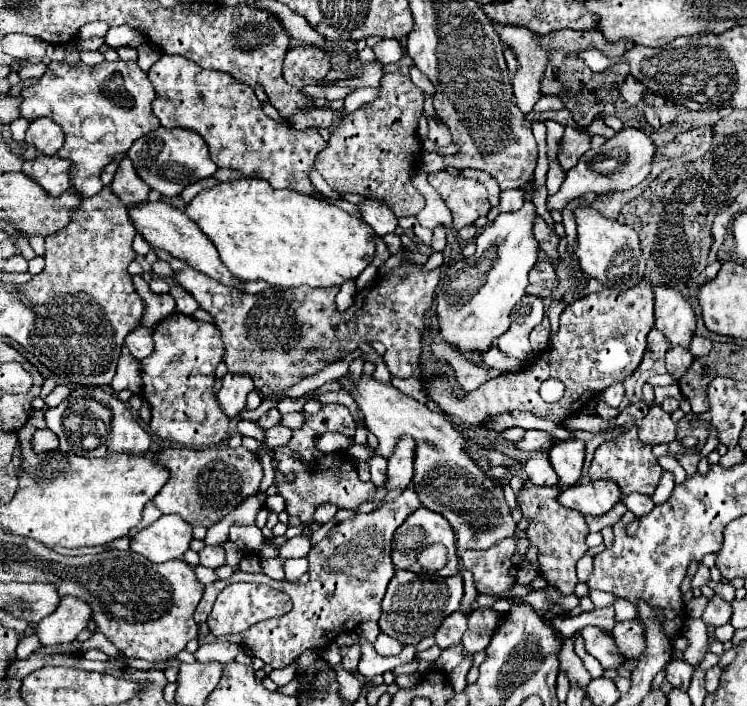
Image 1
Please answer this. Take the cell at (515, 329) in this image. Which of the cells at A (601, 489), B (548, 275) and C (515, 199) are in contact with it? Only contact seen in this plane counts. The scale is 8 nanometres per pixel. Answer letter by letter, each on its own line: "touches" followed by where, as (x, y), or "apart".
A: apart
B: touches (534, 295)
C: apart

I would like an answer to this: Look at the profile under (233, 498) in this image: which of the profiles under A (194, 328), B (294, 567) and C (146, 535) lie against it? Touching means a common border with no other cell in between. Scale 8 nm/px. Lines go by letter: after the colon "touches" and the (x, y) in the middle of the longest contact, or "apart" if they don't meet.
A: touches (197, 448)
B: apart
C: touches (181, 517)

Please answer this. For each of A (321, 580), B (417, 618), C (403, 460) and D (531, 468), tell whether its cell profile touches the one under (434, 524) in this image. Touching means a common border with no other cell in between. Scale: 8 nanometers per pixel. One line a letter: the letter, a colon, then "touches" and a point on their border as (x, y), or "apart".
A: touches (393, 536)
B: touches (412, 571)
C: apart
D: apart

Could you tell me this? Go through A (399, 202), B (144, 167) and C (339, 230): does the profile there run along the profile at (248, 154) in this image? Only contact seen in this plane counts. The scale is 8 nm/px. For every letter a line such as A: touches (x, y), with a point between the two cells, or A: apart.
A: touches (318, 155)
B: touches (199, 135)
C: touches (278, 187)

